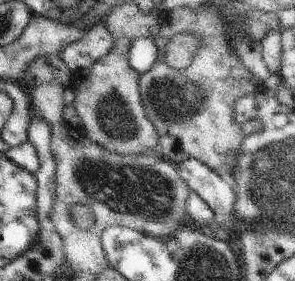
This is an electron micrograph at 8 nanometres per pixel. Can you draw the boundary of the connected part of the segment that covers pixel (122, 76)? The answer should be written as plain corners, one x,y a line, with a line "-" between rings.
131,38
115,40
111,51
92,65
73,89
76,98
72,106
81,118
86,137
107,151
122,156
153,154
159,139
158,131
145,115
138,84
140,73
128,60
134,41

